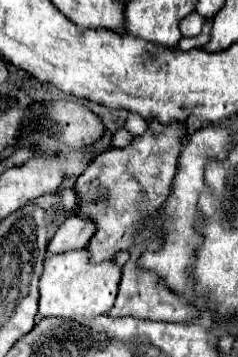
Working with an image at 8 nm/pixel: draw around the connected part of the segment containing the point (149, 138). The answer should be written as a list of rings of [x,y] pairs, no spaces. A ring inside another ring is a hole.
[[[152,118],[148,120],[148,130],[140,136],[134,136],[130,146],[110,146],[104,154],[94,158],[84,174],[78,176],[78,216],[96,224],[96,234],[86,246],[86,250],[90,252],[90,264],[114,260],[120,250],[130,250],[134,246],[134,236],[140,230],[140,220],[150,216],[168,198],[184,138],[186,122],[160,124]]]

